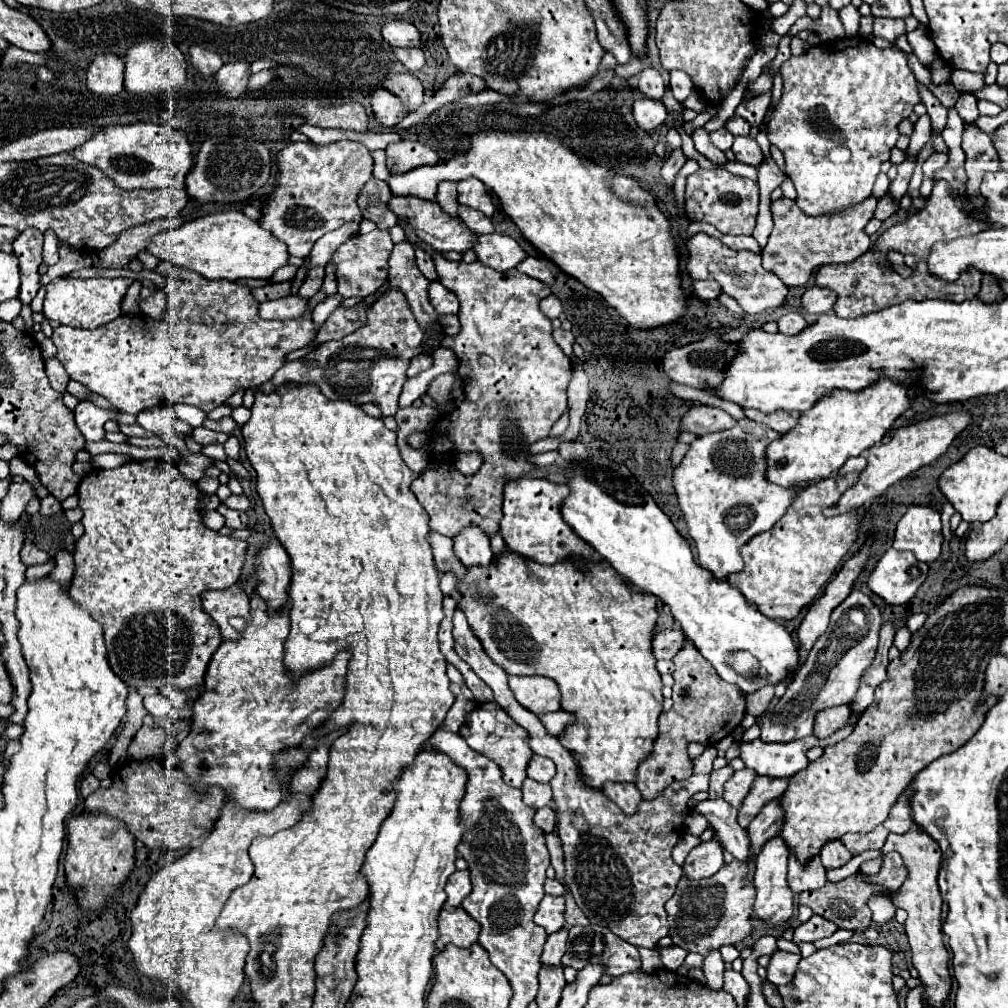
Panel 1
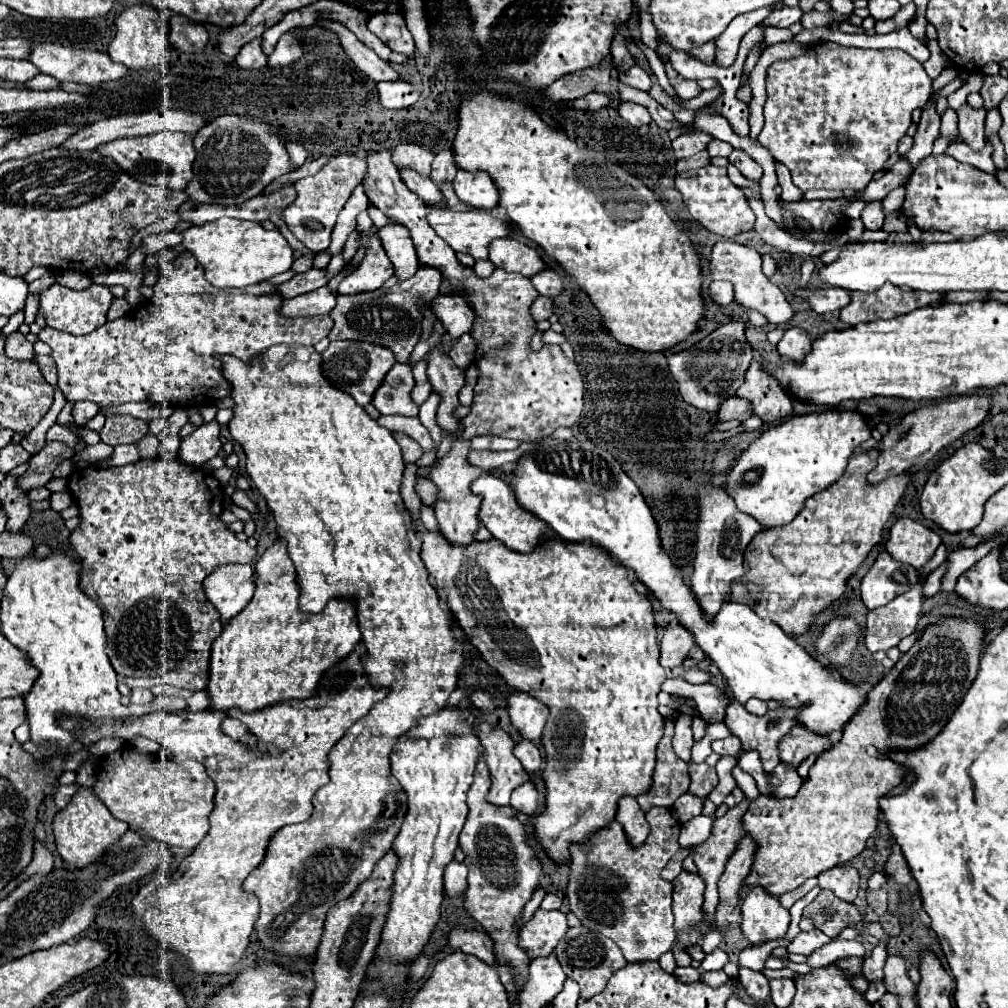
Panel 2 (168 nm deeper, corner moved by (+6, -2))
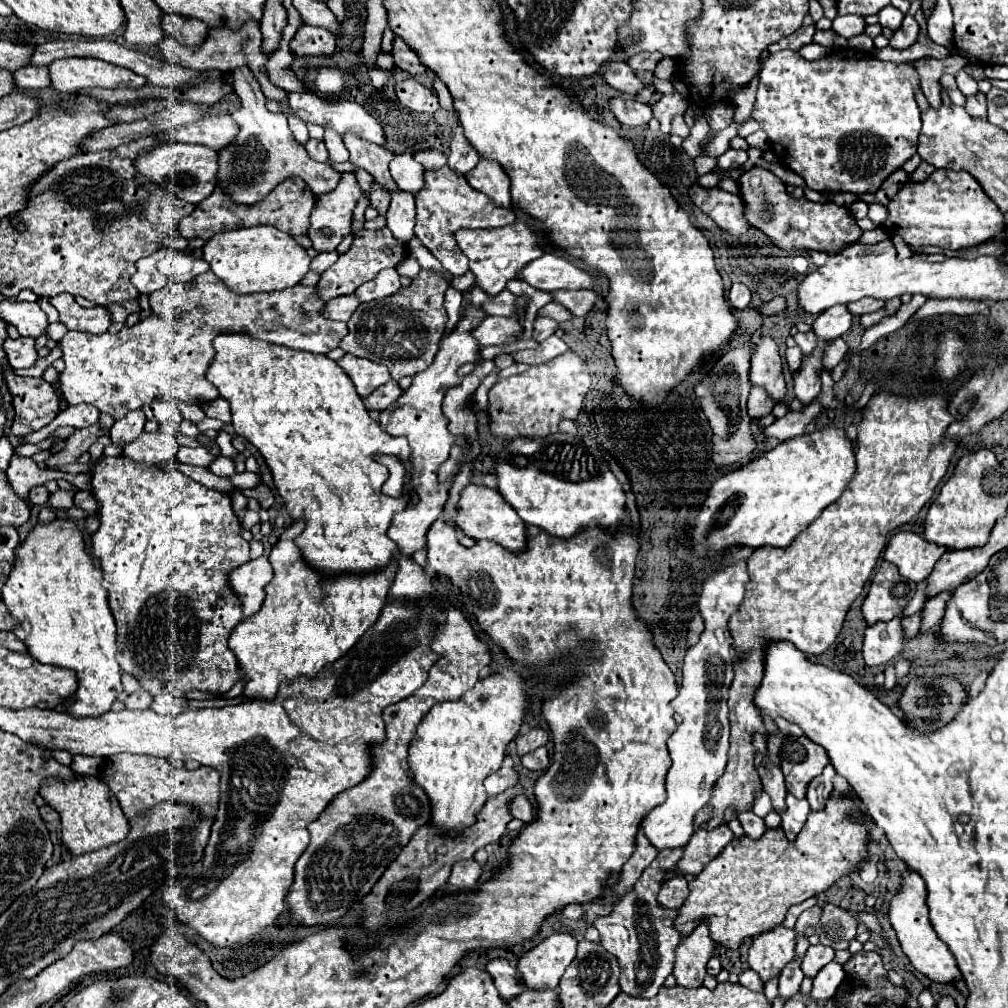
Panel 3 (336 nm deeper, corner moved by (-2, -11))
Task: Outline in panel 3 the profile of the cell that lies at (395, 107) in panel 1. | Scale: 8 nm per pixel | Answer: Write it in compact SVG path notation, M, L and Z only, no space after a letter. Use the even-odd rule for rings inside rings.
M404 80L396 84L396 94L398 100L404 108L412 110L412 112L426 112L426 114L434 114L440 106L438 106L438 96L428 90L424 84L416 82L416 80Z

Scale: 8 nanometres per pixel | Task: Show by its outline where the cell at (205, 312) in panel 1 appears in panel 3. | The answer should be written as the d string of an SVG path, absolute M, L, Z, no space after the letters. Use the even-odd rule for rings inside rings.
M210 270L206 274L200 274L198 278L194 278L192 282L186 282L186 284L168 284L156 292L150 294L150 300L152 302L152 314L148 318L144 318L142 322L138 322L136 326L132 328L122 328L118 334L84 334L84 332L66 332L66 336L62 338L62 360L66 364L66 370L60 374L60 384L62 384L62 392L64 392L64 398L68 404L92 404L96 406L100 412L106 412L110 414L114 420L120 420L124 418L130 410L138 410L142 408L144 404L150 404L154 400L182 400L186 404L206 404L206 402L212 402L218 398L218 390L214 384L210 384L206 380L206 368L208 368L208 362L212 362L214 358L214 346L212 346L212 340L222 334L222 332L246 332L250 334L252 338L258 338L258 340L266 340L266 342L274 342L274 344L282 344L282 346L288 346L288 348L296 348L296 350L306 350L306 352L312 352L312 354L328 354L330 350L338 348L340 340L348 334L348 328L346 328L346 322L332 322L328 318L322 316L324 312L324 300L320 300L318 296L318 290L316 286L292 286L292 290L282 290L282 292L276 292L276 294L232 294L232 290L228 290L224 286L224 282L220 282L220 278L216 278Z

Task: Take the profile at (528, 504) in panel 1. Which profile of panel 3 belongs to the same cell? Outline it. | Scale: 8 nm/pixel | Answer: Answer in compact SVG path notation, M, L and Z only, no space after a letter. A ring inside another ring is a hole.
M468 484L464 486L458 500L458 514L454 518L454 526L472 540L494 540L512 552L522 552L526 548L526 526L522 518L500 498L498 490Z

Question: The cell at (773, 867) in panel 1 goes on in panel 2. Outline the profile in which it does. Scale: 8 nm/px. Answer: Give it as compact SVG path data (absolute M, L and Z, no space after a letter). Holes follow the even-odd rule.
M764 887L748 889L742 901L742 933L750 943L778 939L790 925L790 913Z

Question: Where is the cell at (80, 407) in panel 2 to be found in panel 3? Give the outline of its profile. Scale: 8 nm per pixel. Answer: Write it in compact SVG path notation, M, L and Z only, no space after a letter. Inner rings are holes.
M80 404L80 406L68 406L66 410L62 410L48 426L44 426L44 430L38 430L38 432L32 432L28 434L24 440L26 442L40 442L40 440L46 440L56 428L62 428L62 426L72 426L72 428L86 428L86 426L92 426L98 422L98 416L100 412L88 404Z

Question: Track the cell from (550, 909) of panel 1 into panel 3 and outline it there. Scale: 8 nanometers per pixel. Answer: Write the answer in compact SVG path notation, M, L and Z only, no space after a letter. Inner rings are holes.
M552 934L536 948L526 952L518 960L518 972L522 974L530 990L556 988L566 966L576 958L576 940L572 934Z

